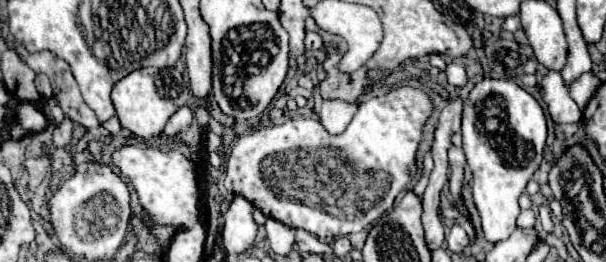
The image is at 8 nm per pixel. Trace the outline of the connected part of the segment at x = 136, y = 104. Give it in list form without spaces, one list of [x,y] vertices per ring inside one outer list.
[[[143,67],[137,71],[131,71],[127,77],[123,77],[119,83],[115,83],[111,101],[115,105],[117,117],[125,129],[129,129],[133,135],[151,139],[159,135],[169,121],[169,117],[187,103],[189,89],[183,81],[183,75],[175,67]]]

